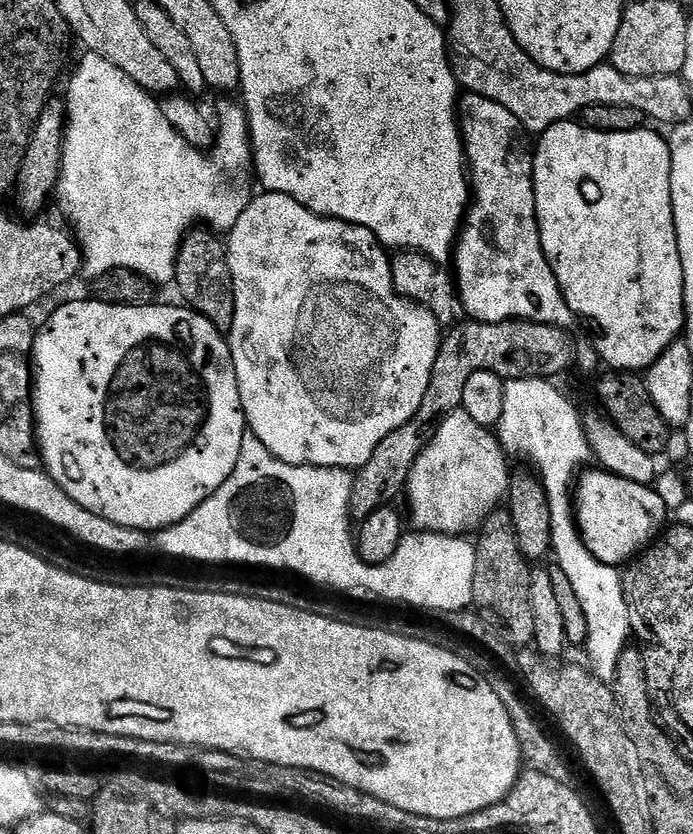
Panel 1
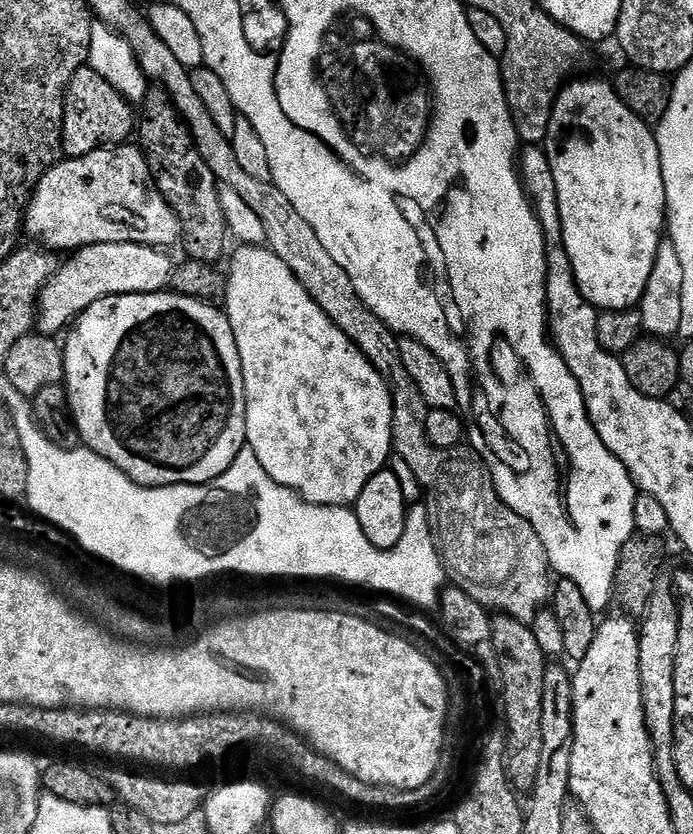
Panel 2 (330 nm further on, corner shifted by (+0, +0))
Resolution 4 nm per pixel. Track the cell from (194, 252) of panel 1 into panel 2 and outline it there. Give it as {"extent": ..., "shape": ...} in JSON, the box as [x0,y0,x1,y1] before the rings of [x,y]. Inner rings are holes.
{"extent":[138,87,229,264],"shape":[[[149,87],[142,107],[144,109],[138,112],[138,144],[150,166],[152,183],[158,186],[162,198],[166,198],[174,214],[178,214],[182,248],[188,251],[187,255],[193,260],[216,264],[224,252],[224,236],[226,240],[229,235],[222,214],[221,185],[210,166],[202,162],[202,154],[198,154],[192,132],[181,118],[180,111],[172,105],[166,89]]]}

